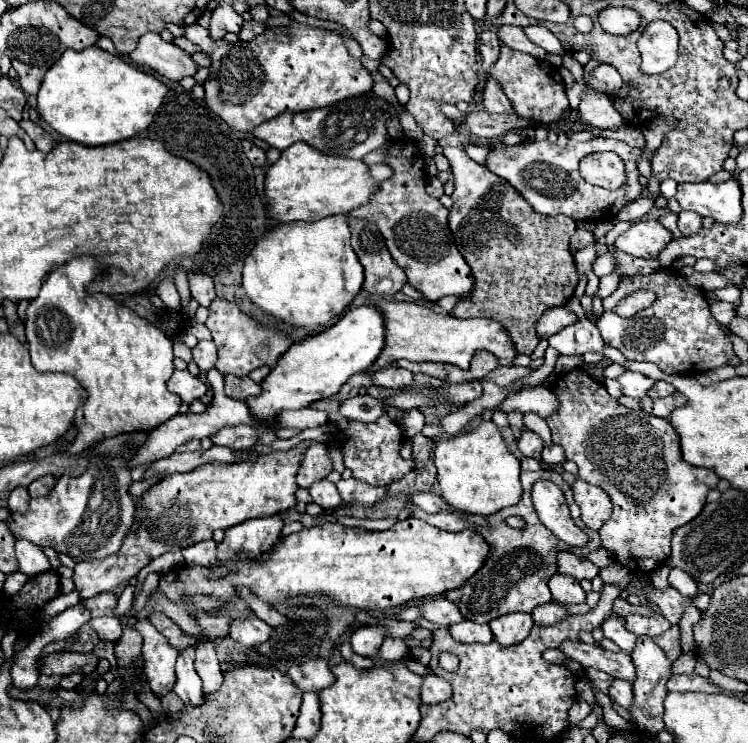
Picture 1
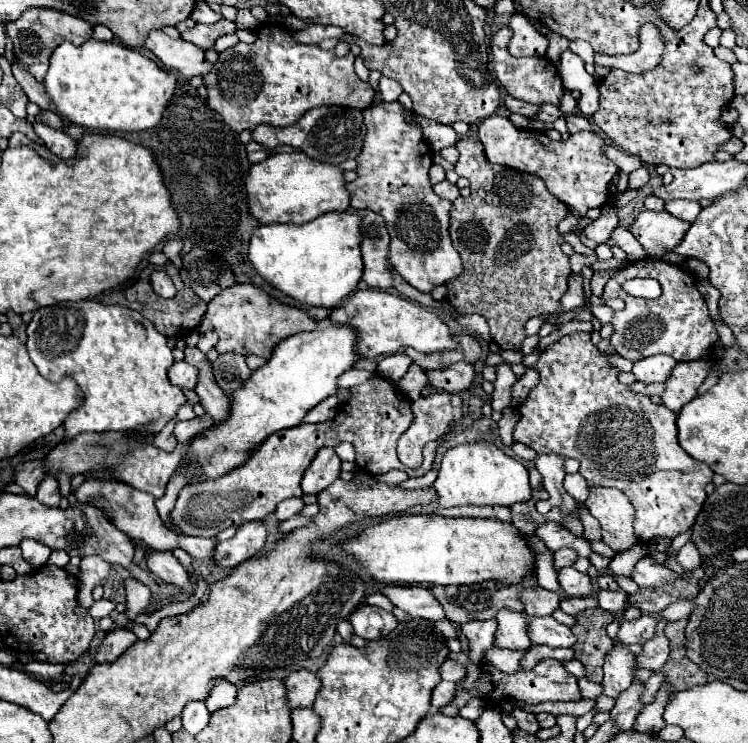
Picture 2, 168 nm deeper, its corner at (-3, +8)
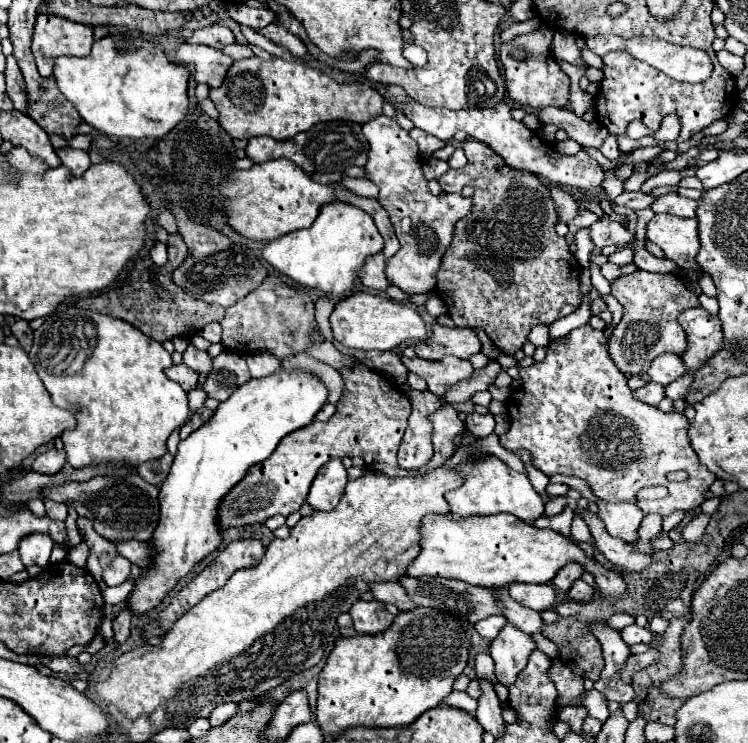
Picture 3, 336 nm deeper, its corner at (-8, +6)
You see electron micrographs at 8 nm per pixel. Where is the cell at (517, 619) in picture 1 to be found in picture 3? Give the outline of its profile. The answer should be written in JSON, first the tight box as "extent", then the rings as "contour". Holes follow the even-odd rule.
{"extent":[490,624,536,686],"contour":[[[506,624],[504,630],[490,644],[490,658],[496,666],[496,680],[504,686],[512,684],[518,672],[526,666],[528,656],[534,648],[536,644],[528,634],[520,632],[512,624]]]}

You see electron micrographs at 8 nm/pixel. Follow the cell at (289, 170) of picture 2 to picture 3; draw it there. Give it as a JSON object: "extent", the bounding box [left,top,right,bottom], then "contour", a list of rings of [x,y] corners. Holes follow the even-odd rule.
{"extent":[220,160,336,242],"contour":[[[270,160],[254,164],[250,170],[234,170],[220,184],[220,208],[226,212],[226,222],[244,238],[256,242],[270,242],[288,232],[310,228],[316,220],[320,206],[336,200],[330,186],[314,182],[290,160]]]}

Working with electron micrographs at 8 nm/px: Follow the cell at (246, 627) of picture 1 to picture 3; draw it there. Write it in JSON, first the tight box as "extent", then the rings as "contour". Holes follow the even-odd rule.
{"extent":[114,540,152,570],"contour":[[[128,540],[128,542],[114,542],[114,546],[120,556],[128,558],[138,568],[142,568],[142,570],[148,568],[150,556],[152,556],[152,548],[148,544],[138,542],[138,540]]]}

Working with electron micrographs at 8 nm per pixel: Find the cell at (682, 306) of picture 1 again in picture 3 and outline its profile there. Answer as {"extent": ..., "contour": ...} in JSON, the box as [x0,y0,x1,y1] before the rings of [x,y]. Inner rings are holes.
{"extent":[608,270,700,374],"contour":[[[636,270],[612,284],[612,296],[622,304],[624,314],[620,324],[612,330],[612,336],[608,340],[608,354],[622,374],[646,374],[650,362],[664,352],[684,354],[686,332],[678,324],[676,316],[690,306],[700,306],[700,302],[696,294],[684,288],[678,276]]]}

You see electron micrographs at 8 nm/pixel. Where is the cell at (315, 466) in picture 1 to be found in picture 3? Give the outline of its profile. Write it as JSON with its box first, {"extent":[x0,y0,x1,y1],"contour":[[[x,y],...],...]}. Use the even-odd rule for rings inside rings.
{"extent":[308,458,348,510],"contour":[[[338,458],[330,460],[328,464],[324,464],[324,468],[320,468],[316,480],[312,482],[308,504],[314,510],[334,510],[344,494],[346,482],[348,478],[344,464]]]}

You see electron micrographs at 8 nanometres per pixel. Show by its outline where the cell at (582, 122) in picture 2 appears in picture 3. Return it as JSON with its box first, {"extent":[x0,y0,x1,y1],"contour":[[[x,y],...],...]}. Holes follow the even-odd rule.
{"extent":[600,135,621,162],"contour":[[[609,135],[607,137],[607,146],[602,146],[600,151],[608,160],[610,160],[610,162],[618,162],[621,152],[616,136]]]}

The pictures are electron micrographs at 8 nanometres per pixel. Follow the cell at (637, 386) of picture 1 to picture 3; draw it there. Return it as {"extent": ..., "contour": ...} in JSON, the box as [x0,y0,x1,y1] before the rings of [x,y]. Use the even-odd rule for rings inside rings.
{"extent":[648,352,684,386],"contour":[[[670,352],[654,358],[654,362],[648,370],[648,376],[652,378],[652,382],[658,382],[662,386],[670,384],[672,380],[676,380],[676,376],[682,376],[682,374],[684,374],[682,356],[676,356],[676,354],[670,354]]]}

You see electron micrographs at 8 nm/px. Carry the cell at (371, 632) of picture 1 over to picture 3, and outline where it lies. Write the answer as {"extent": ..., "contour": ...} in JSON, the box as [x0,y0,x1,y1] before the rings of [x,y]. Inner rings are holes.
{"extent":[350,600,394,634],"contour":[[[356,600],[356,604],[352,604],[350,608],[350,616],[358,634],[378,634],[394,620],[394,616],[386,610],[386,604],[378,600]]]}

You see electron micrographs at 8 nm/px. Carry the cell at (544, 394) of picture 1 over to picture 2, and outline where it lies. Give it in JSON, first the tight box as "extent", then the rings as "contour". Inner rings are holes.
{"extent":[397,392,463,468],"contour":[[[431,392],[425,398],[419,398],[419,400],[411,402],[411,410],[413,410],[415,418],[413,418],[413,424],[409,426],[409,430],[399,438],[397,454],[399,454],[399,460],[405,466],[417,468],[423,462],[423,456],[421,456],[423,446],[431,440],[439,440],[445,434],[453,432],[461,424],[463,410],[461,410],[461,398],[457,394],[451,394],[451,392]]]}

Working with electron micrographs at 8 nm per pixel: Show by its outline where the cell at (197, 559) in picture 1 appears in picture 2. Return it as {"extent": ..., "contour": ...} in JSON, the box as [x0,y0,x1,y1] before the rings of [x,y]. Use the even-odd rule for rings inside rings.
{"extent":[75,480,215,562],"contour":[[[87,480],[77,492],[75,492],[77,500],[81,502],[91,502],[99,508],[105,510],[105,514],[115,522],[115,526],[119,530],[123,530],[131,540],[135,542],[143,542],[147,546],[151,546],[153,550],[159,552],[167,552],[167,550],[175,550],[175,548],[183,548],[185,552],[189,552],[195,560],[207,560],[213,562],[215,556],[215,538],[197,538],[197,536],[177,536],[173,530],[169,530],[167,526],[163,526],[163,520],[155,508],[155,500],[151,494],[147,492],[139,492],[135,488],[131,488],[125,482],[107,482],[107,480]]]}

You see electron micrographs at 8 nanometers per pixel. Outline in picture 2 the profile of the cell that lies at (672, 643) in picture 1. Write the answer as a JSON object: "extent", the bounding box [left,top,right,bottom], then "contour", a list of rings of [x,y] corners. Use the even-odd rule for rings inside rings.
{"extent":[637,632,669,670],"contour":[[[657,632],[643,644],[643,652],[637,656],[637,666],[659,670],[667,662],[667,658],[669,658],[669,642],[663,632]]]}

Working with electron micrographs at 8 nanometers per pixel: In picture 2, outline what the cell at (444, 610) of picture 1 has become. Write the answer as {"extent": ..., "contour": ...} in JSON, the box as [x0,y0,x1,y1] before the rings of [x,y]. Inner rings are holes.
{"extent":[383,586,445,620],"contour":[[[387,586],[383,594],[401,610],[411,614],[413,618],[427,618],[427,620],[445,620],[443,606],[439,600],[433,598],[429,588],[421,586]]]}

